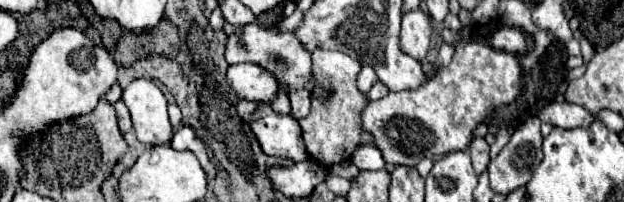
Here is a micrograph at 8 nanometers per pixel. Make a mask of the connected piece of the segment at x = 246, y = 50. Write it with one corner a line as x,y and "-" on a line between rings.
247,23
239,33
227,35
225,45
225,61
229,65
233,63
255,63
269,71
279,87
287,93
291,101
291,115
295,119
301,119
309,113
311,108
311,80
312,80
312,56
305,49
305,45
295,37
293,31
277,31
277,27
259,27
257,23

